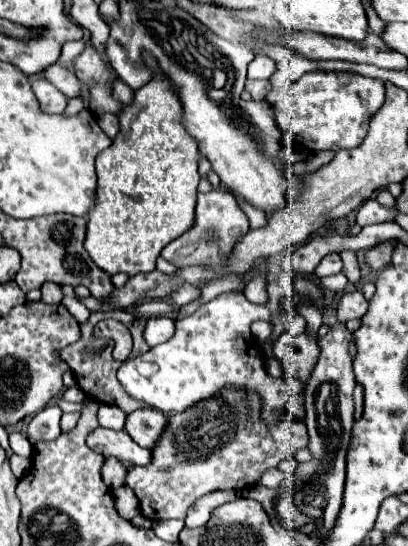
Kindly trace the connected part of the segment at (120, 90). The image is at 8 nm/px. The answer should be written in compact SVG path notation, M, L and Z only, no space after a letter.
M116 79L116 83L114 83L114 97L120 99L122 103L128 103L130 99L134 103L134 91L128 85L124 85L120 79Z

